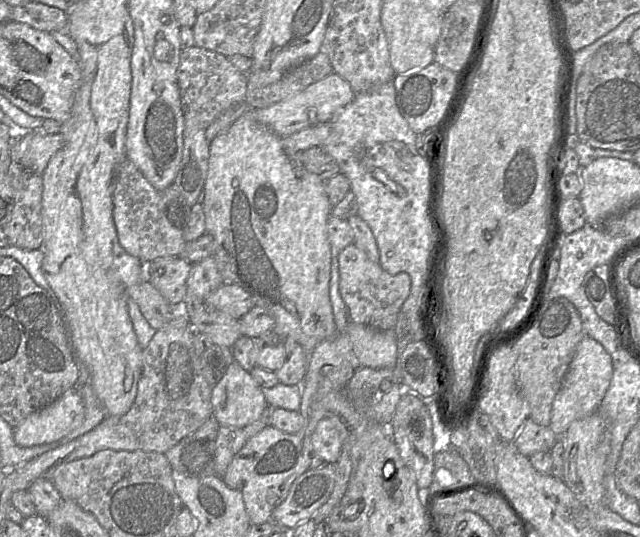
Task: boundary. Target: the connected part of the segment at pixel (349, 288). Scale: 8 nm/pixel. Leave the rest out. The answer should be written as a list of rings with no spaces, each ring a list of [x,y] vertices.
[[[351,243],[338,254],[339,291],[346,304],[349,320],[379,330],[394,330],[402,305],[411,290],[411,279],[405,272],[391,275],[379,263],[371,261],[355,243]]]

